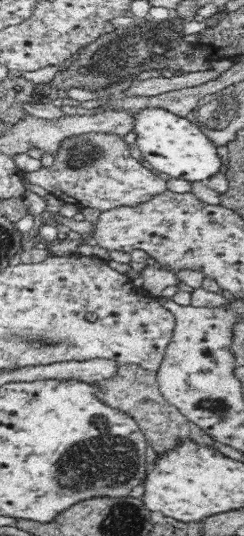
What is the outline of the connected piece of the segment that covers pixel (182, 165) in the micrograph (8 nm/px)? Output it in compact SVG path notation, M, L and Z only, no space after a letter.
M158 107L143 108L134 115L133 131L143 159L152 166L155 173L193 183L212 178L221 169L217 146L200 131L196 123L190 123L186 117L182 118Z

